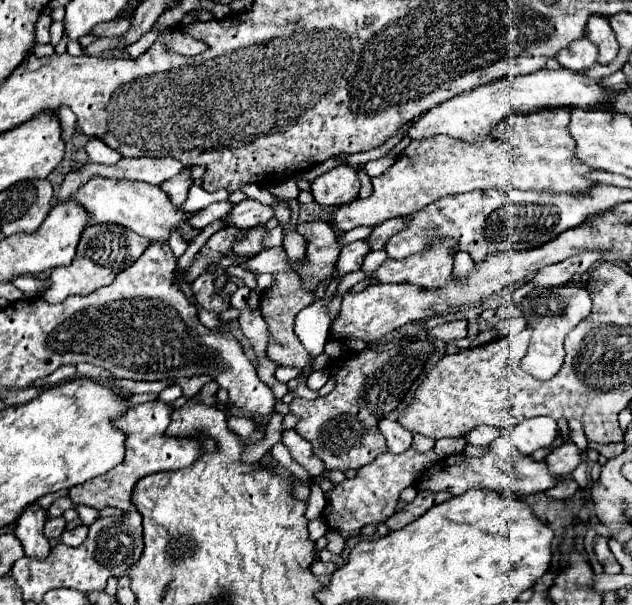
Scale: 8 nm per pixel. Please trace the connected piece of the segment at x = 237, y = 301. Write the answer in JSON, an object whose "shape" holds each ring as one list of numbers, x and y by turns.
{"shape":[[240,286,240,288,238,288,238,292,236,292,234,296,230,296,230,306,244,310,244,308,246,308,246,300,248,300,248,294,250,294,250,290,248,290,246,286]]}

